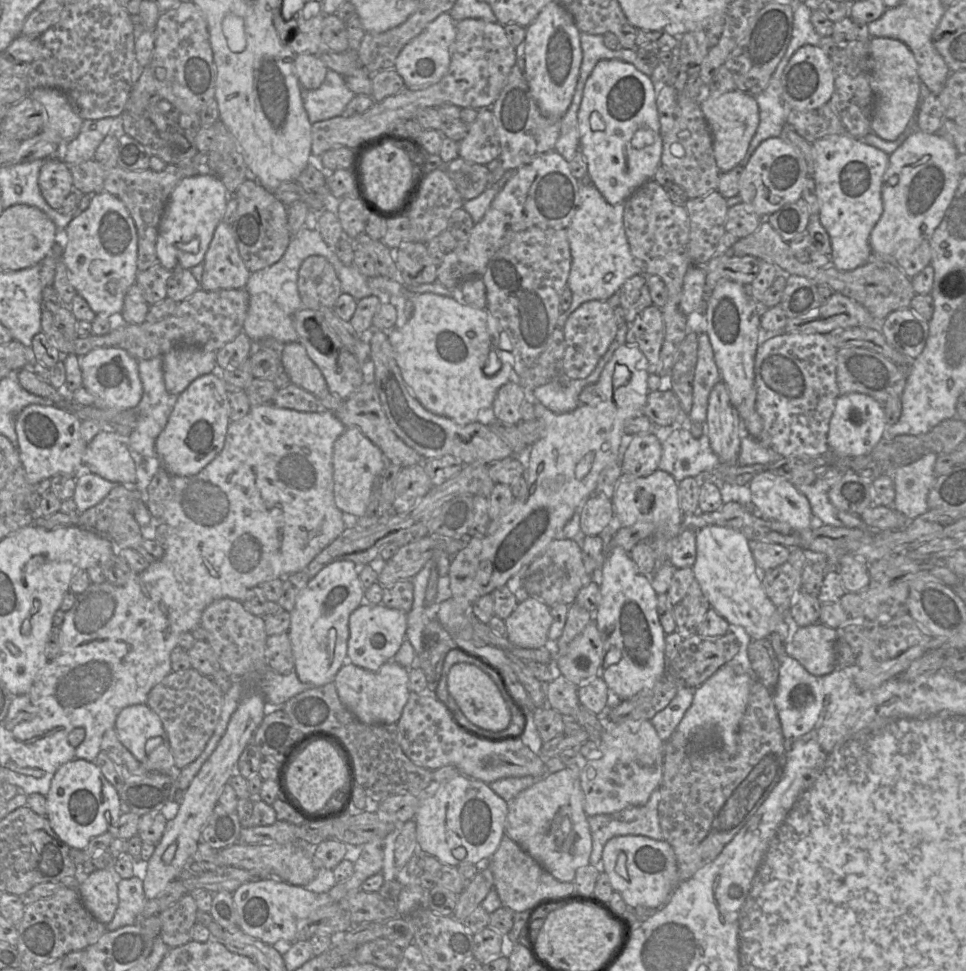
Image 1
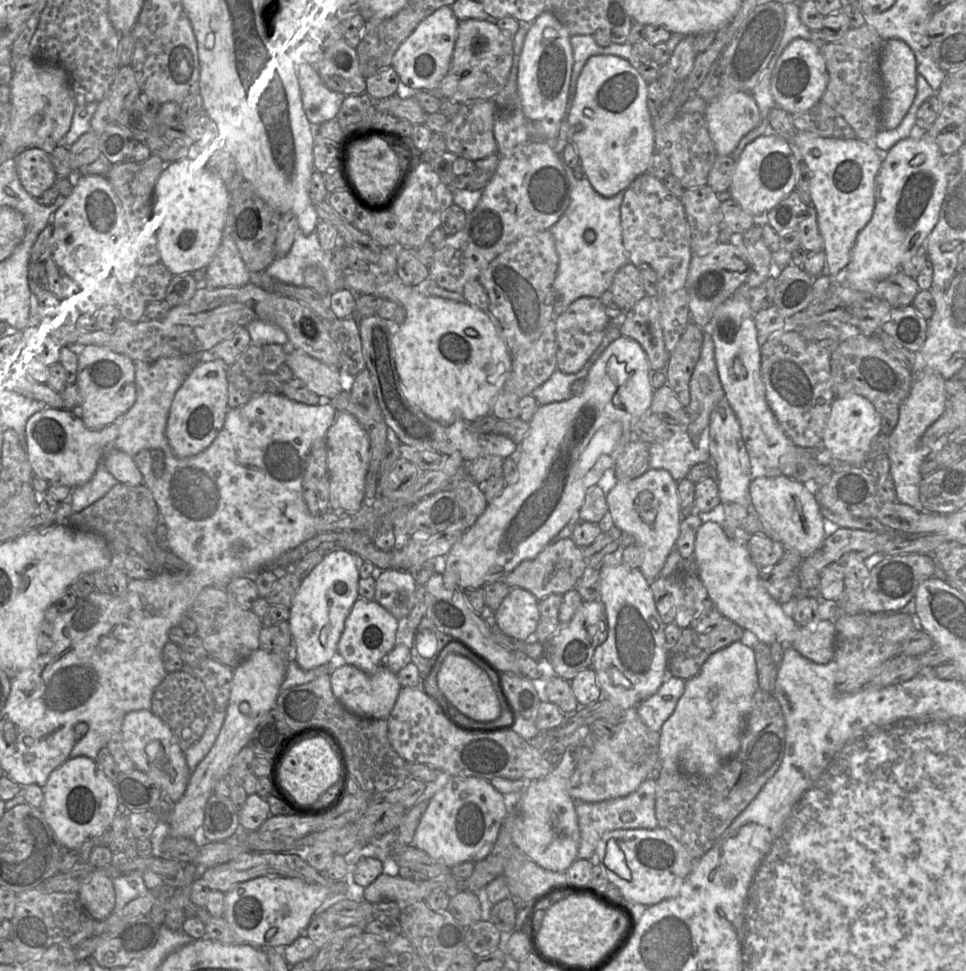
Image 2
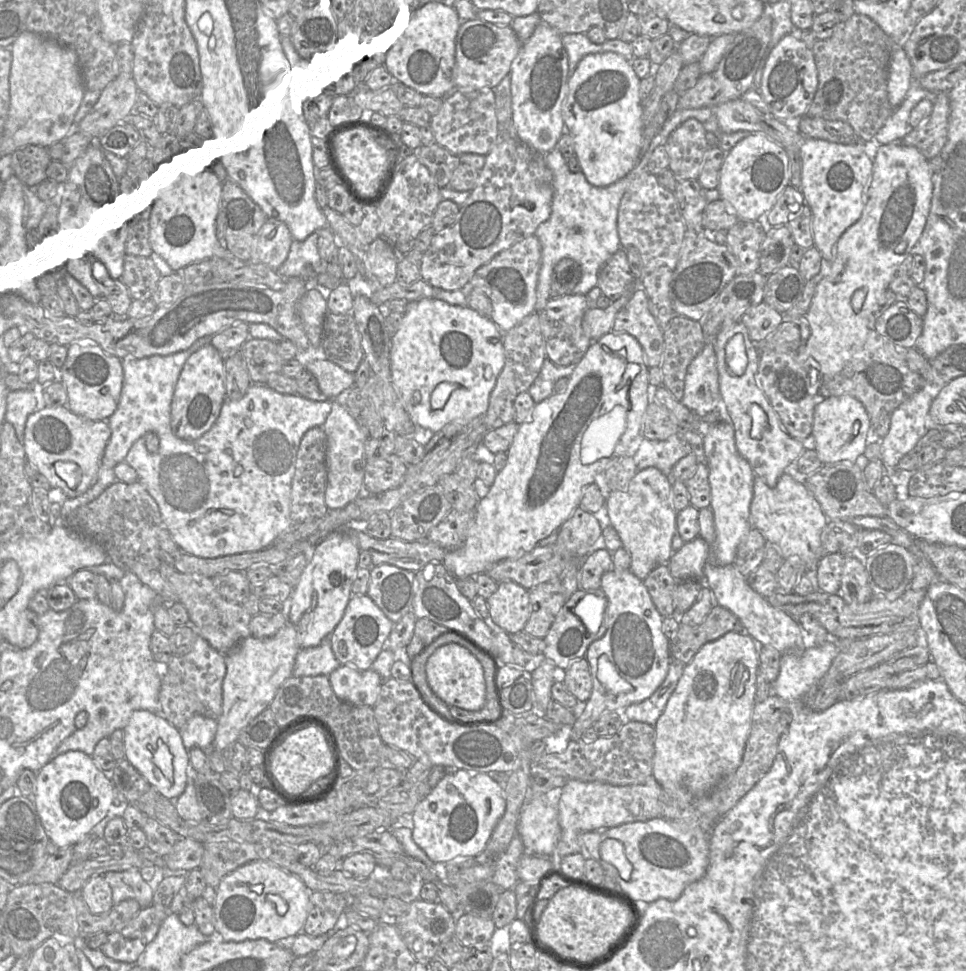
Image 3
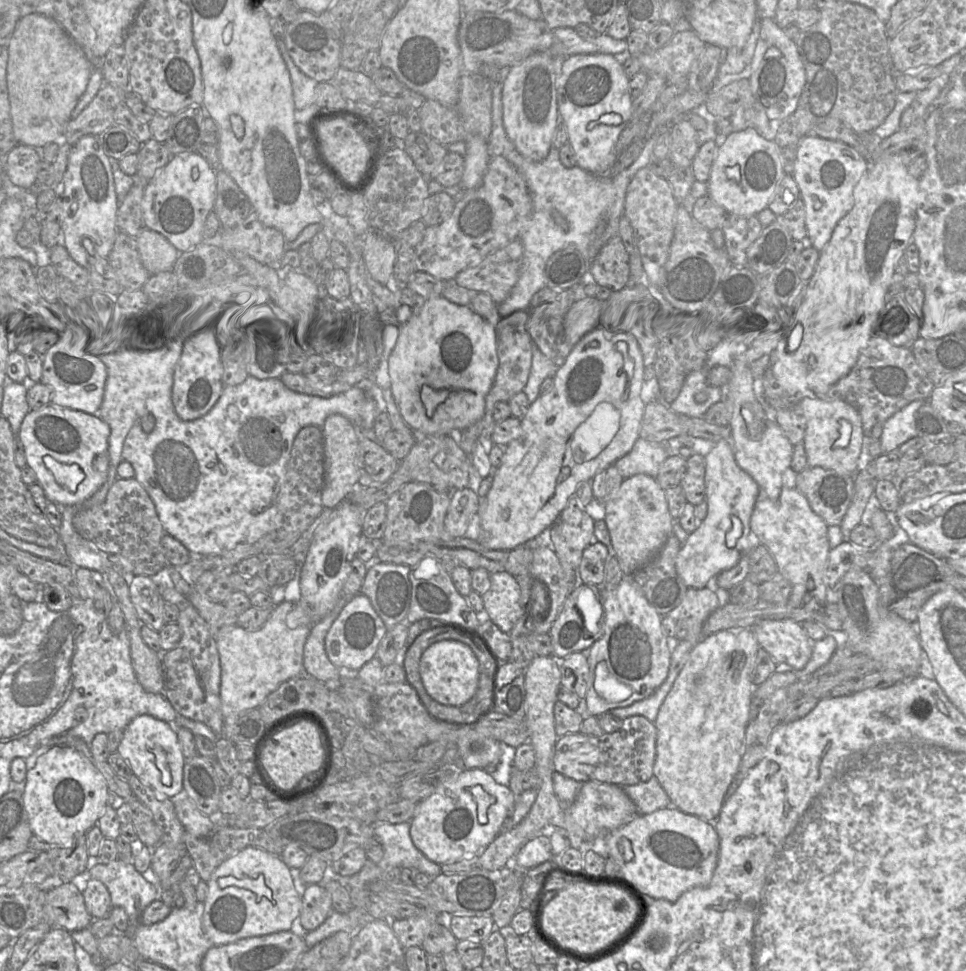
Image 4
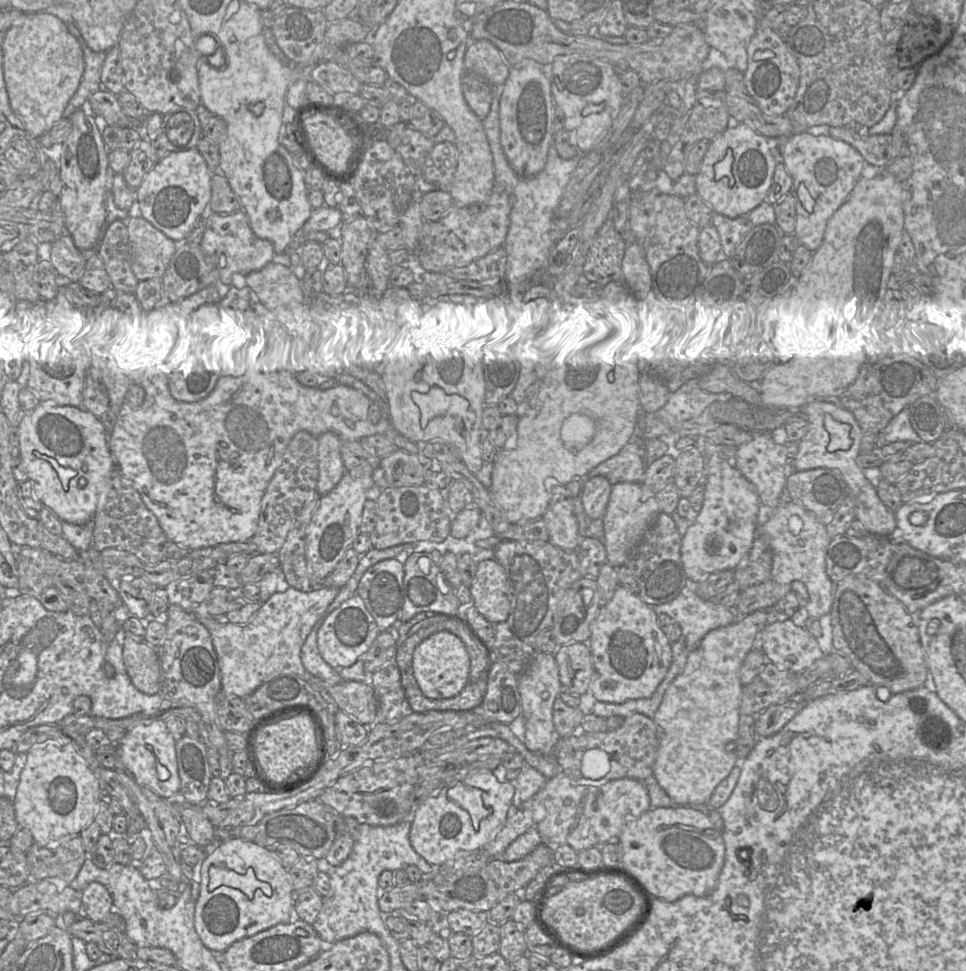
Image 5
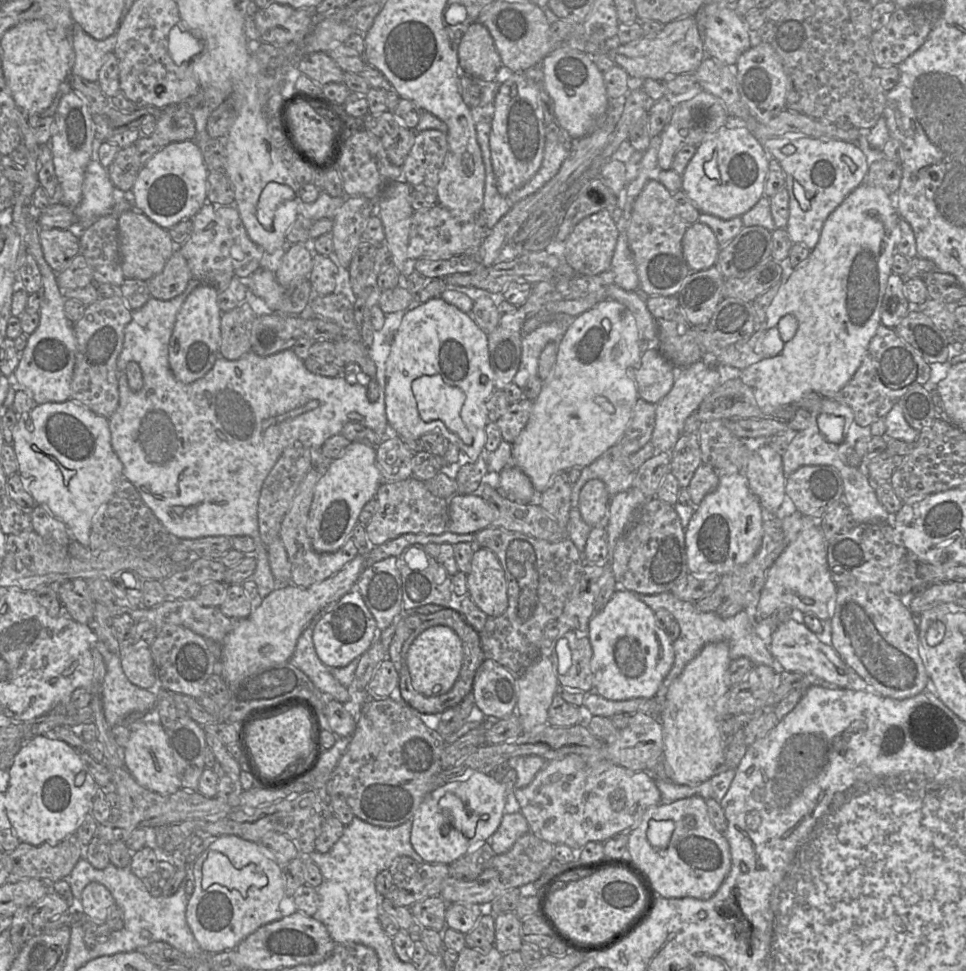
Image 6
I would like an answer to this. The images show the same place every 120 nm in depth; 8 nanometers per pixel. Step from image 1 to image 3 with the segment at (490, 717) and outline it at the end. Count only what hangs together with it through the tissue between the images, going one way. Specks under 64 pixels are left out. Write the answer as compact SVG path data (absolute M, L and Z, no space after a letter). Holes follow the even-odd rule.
M457 643L438 647L426 662L427 682L433 693L448 706L468 711L479 711L485 705L486 682L481 663Z

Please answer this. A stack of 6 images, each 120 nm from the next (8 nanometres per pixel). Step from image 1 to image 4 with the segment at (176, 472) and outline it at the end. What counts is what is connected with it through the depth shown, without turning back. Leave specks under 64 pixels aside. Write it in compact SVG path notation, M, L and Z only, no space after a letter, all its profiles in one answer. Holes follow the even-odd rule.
M215 328L193 334L180 348L174 363L172 402L178 417L193 421L206 415L225 387L222 379L221 338Z

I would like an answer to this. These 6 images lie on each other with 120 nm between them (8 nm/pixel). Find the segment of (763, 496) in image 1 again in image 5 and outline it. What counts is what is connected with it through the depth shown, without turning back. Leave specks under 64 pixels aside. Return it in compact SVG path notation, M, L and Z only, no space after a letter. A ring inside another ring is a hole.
M791 501L786 505L778 505L773 510L773 516L762 526L757 525L757 534L768 539L772 553L771 579L777 586L777 601L790 592L793 582L801 582L808 591L808 600L799 598L799 605L804 607L809 615L816 619L830 614L834 599L834 582L826 573L826 554L831 541L826 525L823 525L815 515L803 508L799 503Z

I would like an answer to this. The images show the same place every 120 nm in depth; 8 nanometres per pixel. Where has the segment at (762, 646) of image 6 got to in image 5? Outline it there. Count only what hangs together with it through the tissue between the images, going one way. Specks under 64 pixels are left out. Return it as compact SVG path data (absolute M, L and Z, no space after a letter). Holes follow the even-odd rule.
M687 581L685 587L680 591L678 596L672 601L650 606L658 615L666 614L681 626L682 634L678 641L672 643L672 662L669 670L662 681L668 681L682 672L687 662L687 658L692 651L696 649L703 637L710 631L728 626L737 621L738 615L734 609L728 609L725 606L717 604L712 600L703 600L695 592L695 583Z

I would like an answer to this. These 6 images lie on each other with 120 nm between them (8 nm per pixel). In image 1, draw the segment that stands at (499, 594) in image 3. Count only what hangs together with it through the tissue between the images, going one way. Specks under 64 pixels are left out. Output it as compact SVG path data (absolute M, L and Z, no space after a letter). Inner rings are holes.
M531 596L520 598L515 610L504 620L507 629L507 638L518 647L536 649L549 646L549 628L552 624L550 607L543 601Z

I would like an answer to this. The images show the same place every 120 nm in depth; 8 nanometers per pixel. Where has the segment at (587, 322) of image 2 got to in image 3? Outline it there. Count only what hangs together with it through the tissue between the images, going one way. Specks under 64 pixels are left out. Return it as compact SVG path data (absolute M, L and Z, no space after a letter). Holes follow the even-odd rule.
M570 293L551 298L543 310L537 311L546 355L554 364L558 366L576 364L590 347L592 340L582 327L583 316L589 307L591 306L586 295Z

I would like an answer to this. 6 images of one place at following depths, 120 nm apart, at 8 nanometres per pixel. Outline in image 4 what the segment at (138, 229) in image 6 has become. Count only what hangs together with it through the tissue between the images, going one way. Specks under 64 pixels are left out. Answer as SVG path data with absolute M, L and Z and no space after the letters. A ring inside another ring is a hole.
M142 227L135 240L141 263L150 276L171 271L180 252L163 235Z

